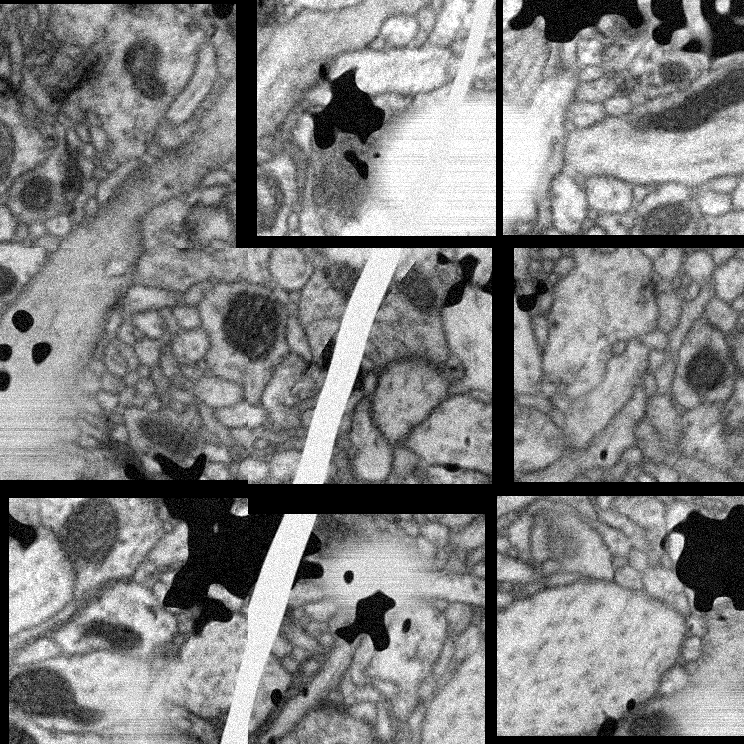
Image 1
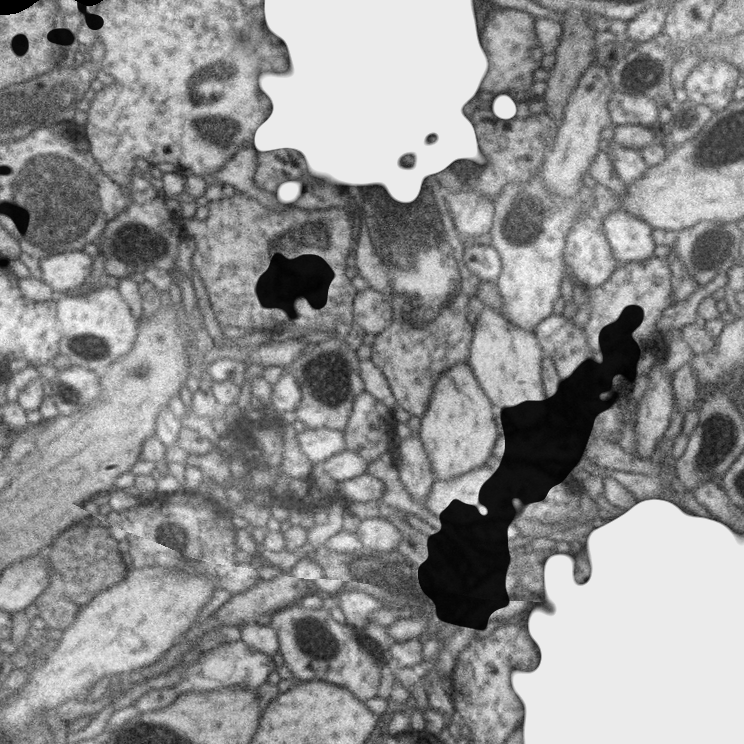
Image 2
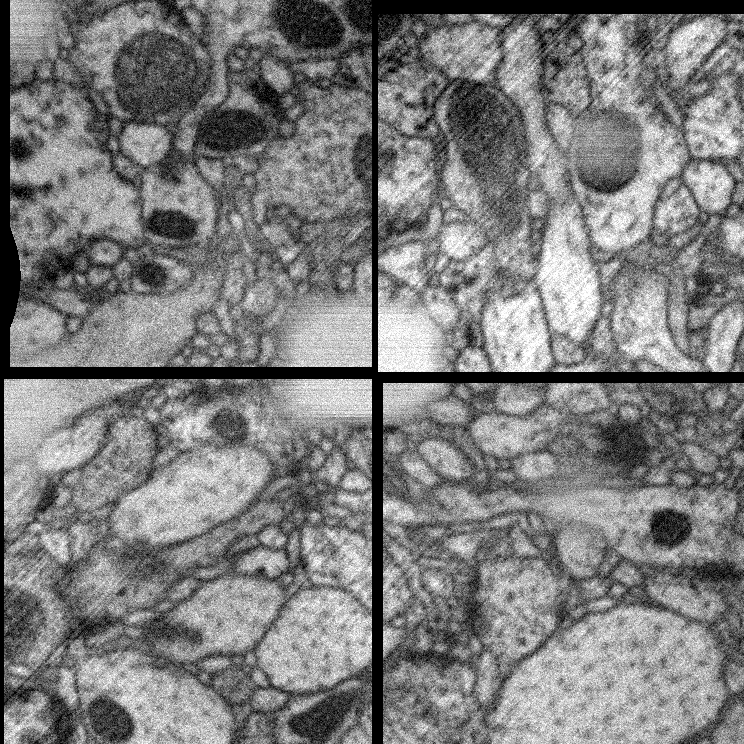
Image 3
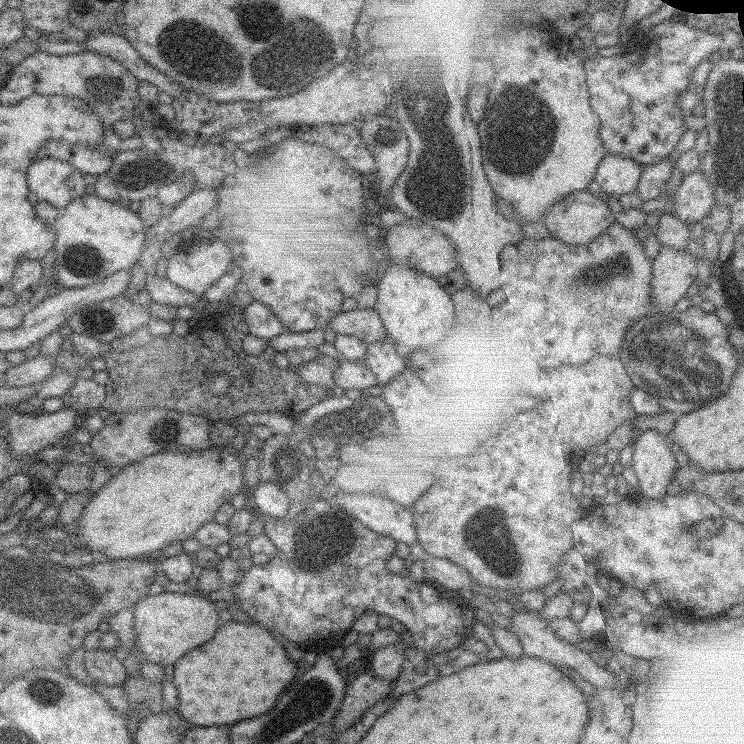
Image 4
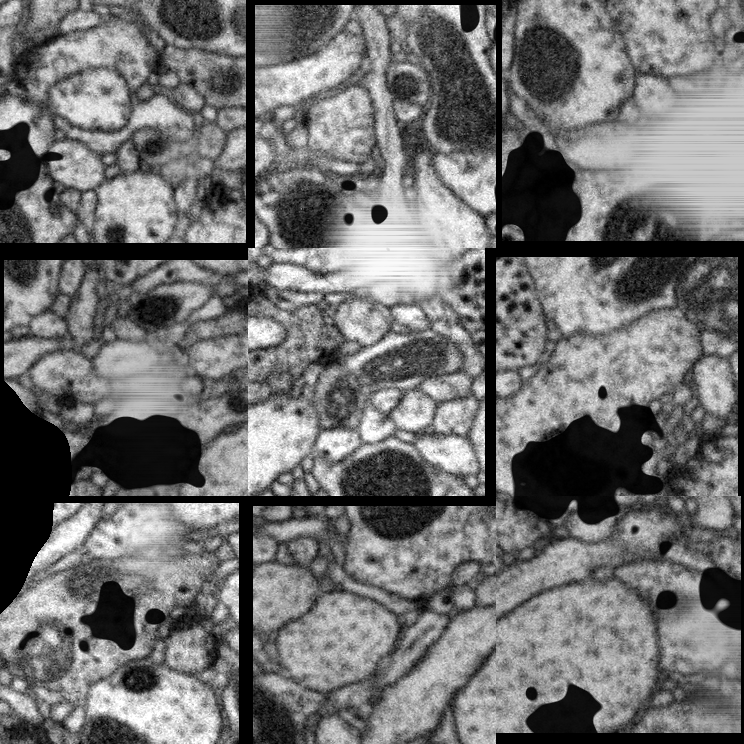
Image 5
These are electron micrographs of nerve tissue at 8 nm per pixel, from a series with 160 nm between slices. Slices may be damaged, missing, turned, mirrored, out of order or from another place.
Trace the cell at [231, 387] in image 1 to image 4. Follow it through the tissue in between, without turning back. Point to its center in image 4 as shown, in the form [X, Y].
[350, 374]

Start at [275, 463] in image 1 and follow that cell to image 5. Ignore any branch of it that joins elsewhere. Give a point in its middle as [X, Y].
[415, 413]

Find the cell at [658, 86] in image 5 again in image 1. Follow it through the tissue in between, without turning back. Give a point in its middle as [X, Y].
[604, 194]

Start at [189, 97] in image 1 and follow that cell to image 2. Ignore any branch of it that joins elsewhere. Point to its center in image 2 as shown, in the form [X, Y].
[239, 172]

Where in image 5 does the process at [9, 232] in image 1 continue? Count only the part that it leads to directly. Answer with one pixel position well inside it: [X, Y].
[71, 164]

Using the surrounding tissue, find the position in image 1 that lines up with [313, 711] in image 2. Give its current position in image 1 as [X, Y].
[219, 640]

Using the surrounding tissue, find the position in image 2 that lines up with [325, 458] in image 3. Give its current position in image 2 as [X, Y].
[276, 546]

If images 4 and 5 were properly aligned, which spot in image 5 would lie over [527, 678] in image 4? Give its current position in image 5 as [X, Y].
[617, 584]

